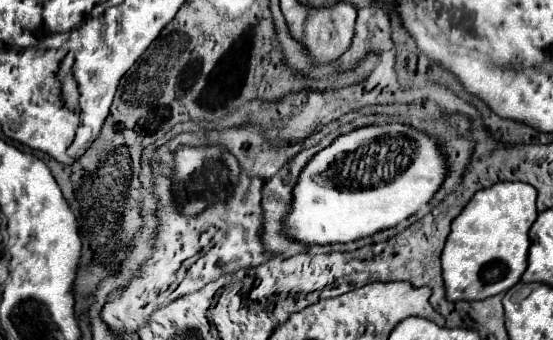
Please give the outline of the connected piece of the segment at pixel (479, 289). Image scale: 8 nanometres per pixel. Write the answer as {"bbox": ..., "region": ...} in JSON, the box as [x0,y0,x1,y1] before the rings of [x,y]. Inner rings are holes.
{"bbox":[442,183,536,301],"region":[[[496,183],[490,189],[478,191],[462,213],[454,219],[446,247],[442,251],[442,275],[448,301],[478,301],[514,287],[526,271],[528,257],[528,231],[536,221],[536,191],[526,183]]]}

